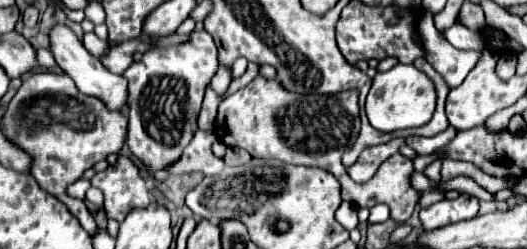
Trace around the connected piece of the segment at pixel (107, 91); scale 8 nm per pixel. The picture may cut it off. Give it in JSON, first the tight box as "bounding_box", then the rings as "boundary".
{"bounding_box":[49,25,127,111],"boundary":[[[55,25],[49,31],[49,51],[53,53],[57,65],[75,81],[75,85],[81,93],[101,99],[111,111],[113,109],[123,111],[123,107],[127,103],[127,83],[125,83],[125,79],[121,75],[113,75],[111,71],[107,71],[103,67],[103,63],[99,61],[99,57],[93,57],[67,25]]]}

